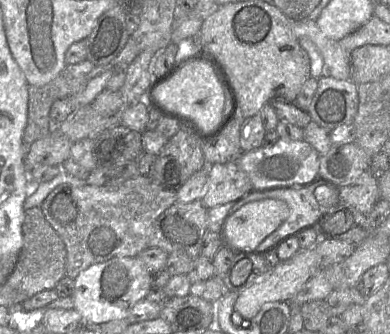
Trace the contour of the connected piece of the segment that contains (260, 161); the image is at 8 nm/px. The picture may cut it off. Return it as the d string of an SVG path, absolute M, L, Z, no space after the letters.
M279 138L273 146L261 146L252 151L242 152L237 163L252 183L249 189L255 192L265 192L291 189L317 178L320 154L305 140Z

